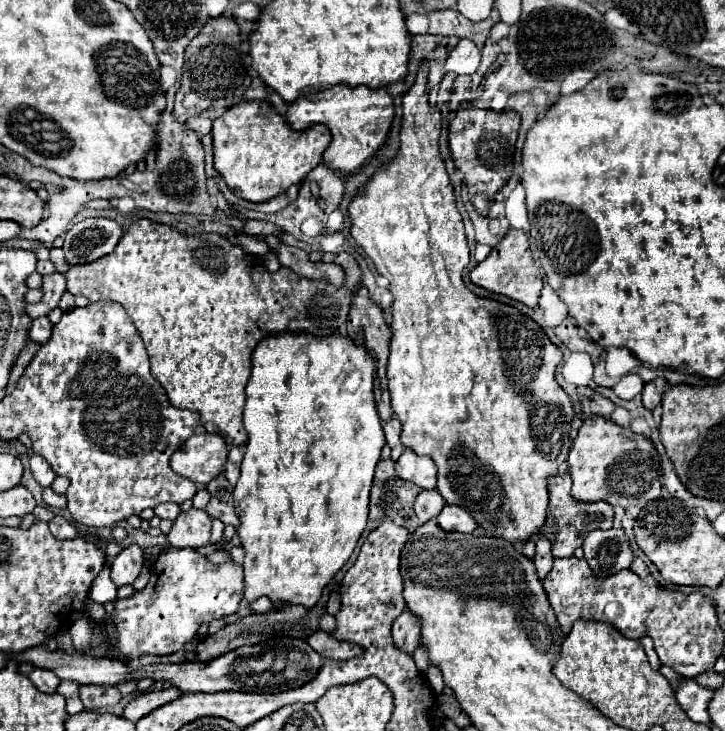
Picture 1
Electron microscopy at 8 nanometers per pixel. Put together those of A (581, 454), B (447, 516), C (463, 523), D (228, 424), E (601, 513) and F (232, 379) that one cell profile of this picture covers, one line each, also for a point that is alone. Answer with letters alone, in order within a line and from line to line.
A
B C
D F
E

